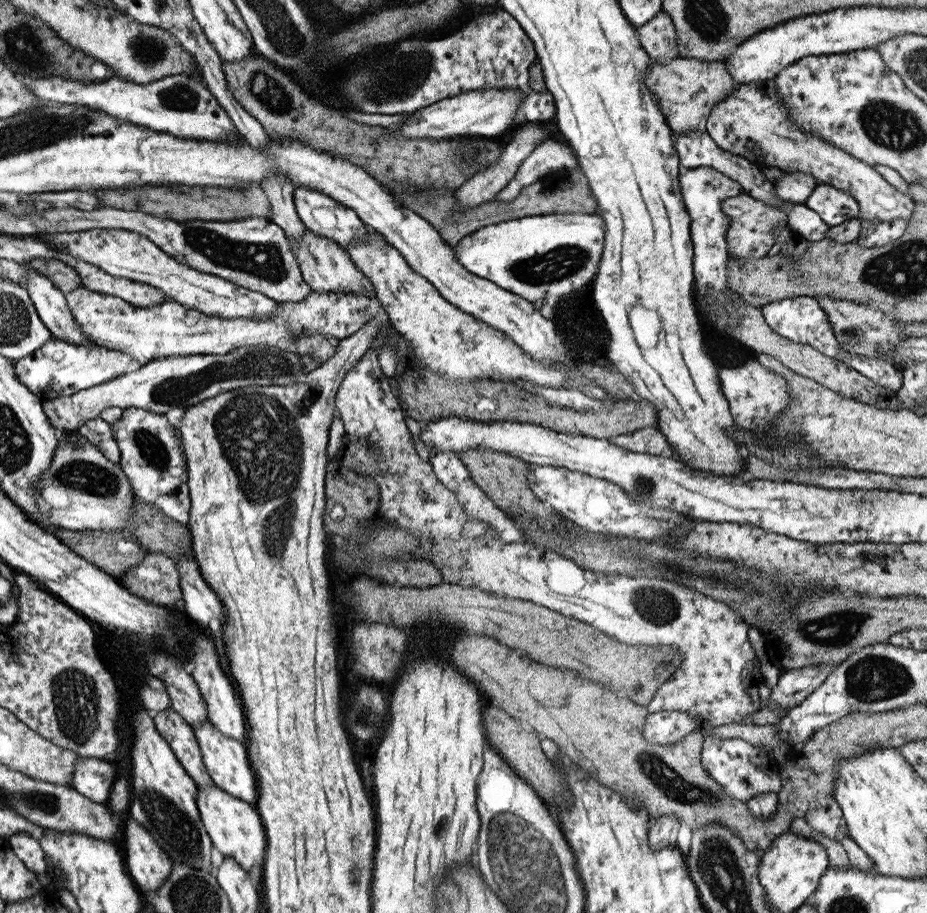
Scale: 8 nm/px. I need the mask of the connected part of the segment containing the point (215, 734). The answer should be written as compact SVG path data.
M210 721L194 723L191 727L195 742L199 744L202 762L214 785L230 796L255 807L258 802L258 779L251 769L245 745L222 734Z

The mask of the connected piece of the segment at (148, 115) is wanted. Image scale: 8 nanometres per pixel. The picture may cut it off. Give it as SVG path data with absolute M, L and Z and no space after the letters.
M188 74L167 76L148 84L131 83L118 78L118 76L102 82L78 82L77 80L66 80L61 76L47 76L46 78L20 76L20 78L29 86L30 90L35 94L34 96L44 103L89 107L138 126L165 132L178 138L212 140L213 142L225 142L225 140L237 142L237 138L239 138L237 128L228 113L219 106L216 97L209 91L209 88L202 81L194 79Z

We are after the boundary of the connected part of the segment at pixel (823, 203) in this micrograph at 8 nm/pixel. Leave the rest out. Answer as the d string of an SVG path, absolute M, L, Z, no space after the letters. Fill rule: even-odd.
M828 184L816 185L805 205L820 215L831 227L859 215L858 201L851 195Z

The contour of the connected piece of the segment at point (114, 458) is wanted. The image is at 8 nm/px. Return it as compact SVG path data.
M100 417L81 423L76 429L80 435L90 440L92 445L98 447L99 451L113 463L119 464L119 450L116 439L112 435L111 424Z

